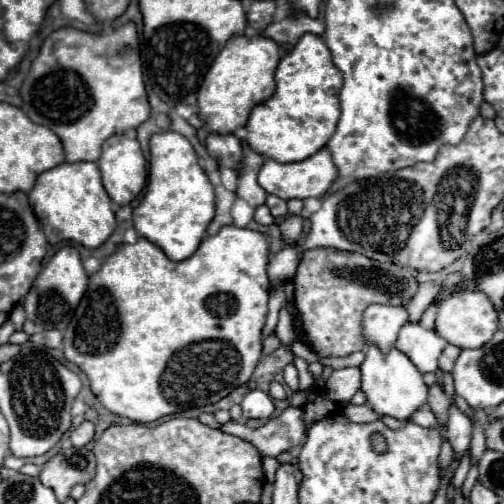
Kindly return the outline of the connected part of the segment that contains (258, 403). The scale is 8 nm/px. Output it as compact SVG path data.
M252 390L242 400L242 416L244 418L256 418L256 420L268 420L274 412L274 402L270 394L262 390Z

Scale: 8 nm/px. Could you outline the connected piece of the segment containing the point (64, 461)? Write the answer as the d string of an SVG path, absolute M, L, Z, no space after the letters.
M72 448L72 460L58 452L44 464L40 480L56 492L60 502L64 502L70 496L72 486L86 484L94 478L94 468L94 454L88 448Z

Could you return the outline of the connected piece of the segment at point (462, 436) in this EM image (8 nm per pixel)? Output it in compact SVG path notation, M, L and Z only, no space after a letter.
M450 406L450 420L446 424L446 440L454 450L454 460L460 460L462 454L470 448L472 438L472 422L470 418L458 408Z

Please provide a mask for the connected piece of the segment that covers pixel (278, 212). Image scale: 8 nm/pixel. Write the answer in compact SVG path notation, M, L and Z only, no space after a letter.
M268 196L268 200L266 200L266 206L270 208L270 212L272 212L272 216L274 218L280 218L280 216L286 216L288 214L288 210L286 210L286 200L282 200L282 198L278 198L278 196Z

